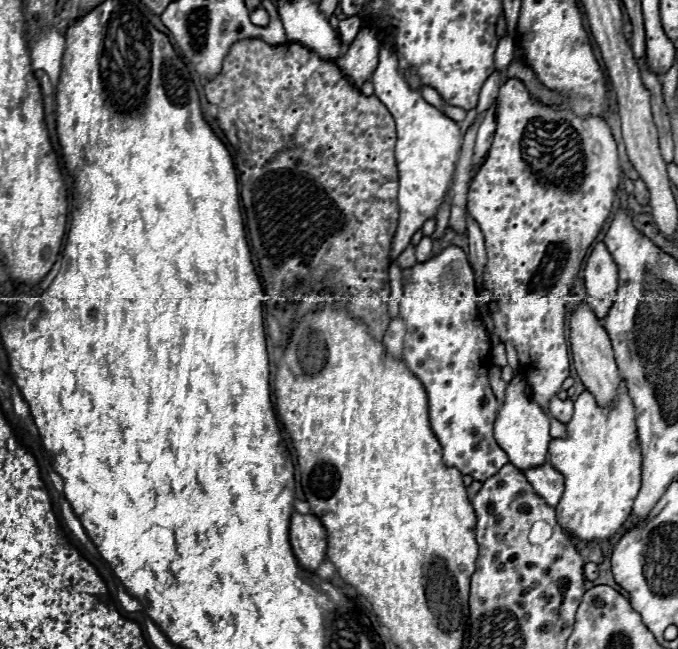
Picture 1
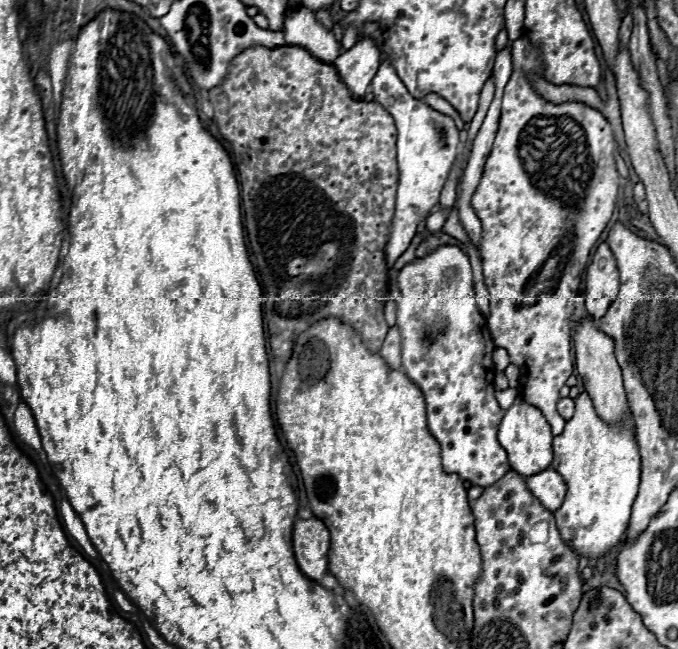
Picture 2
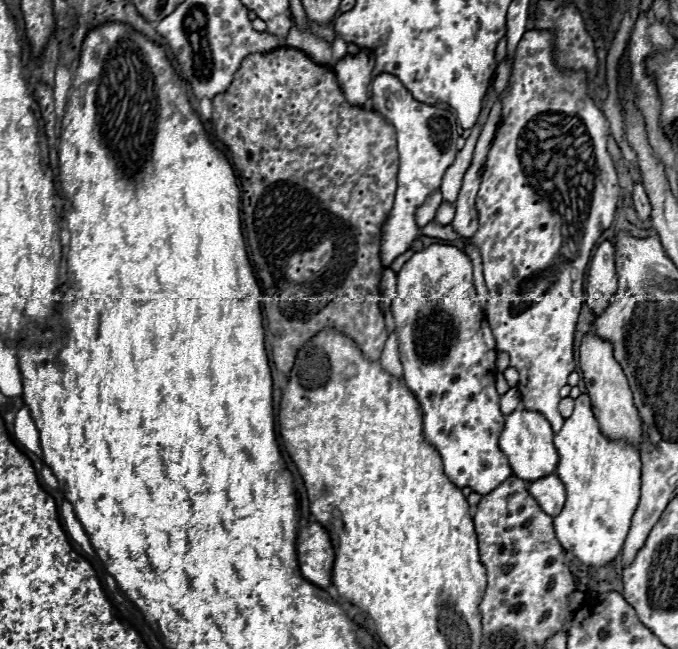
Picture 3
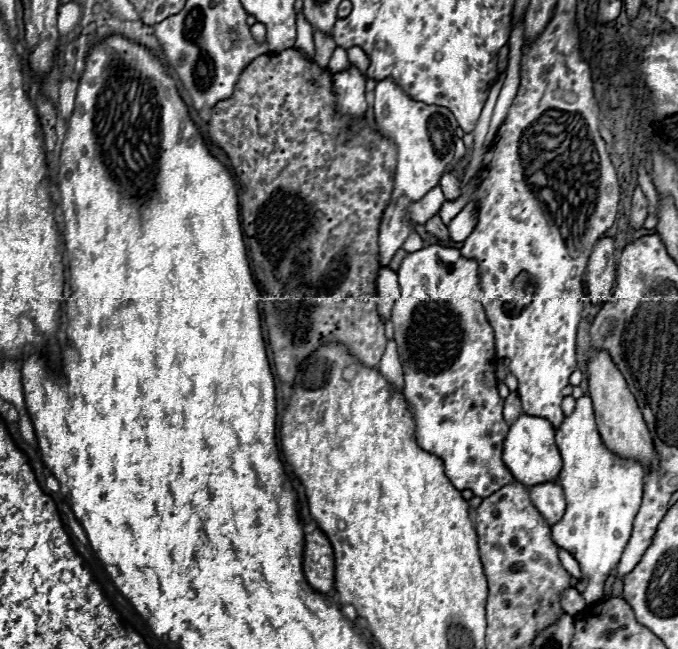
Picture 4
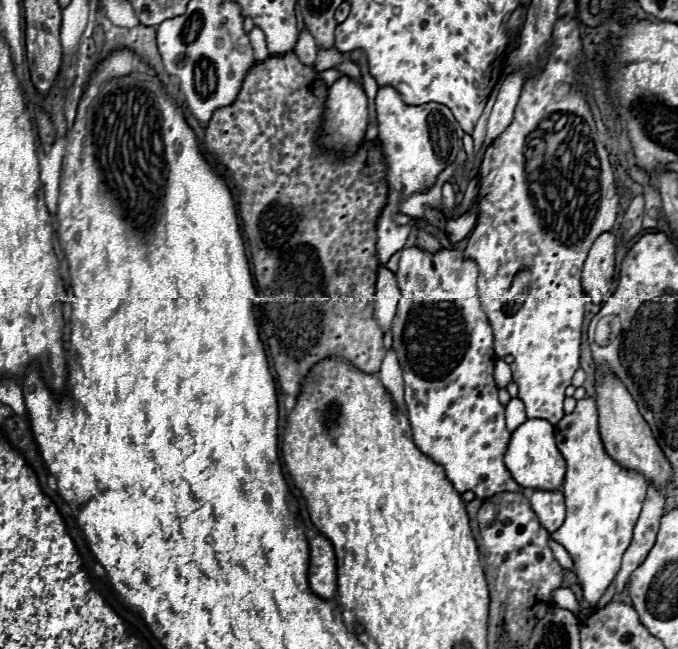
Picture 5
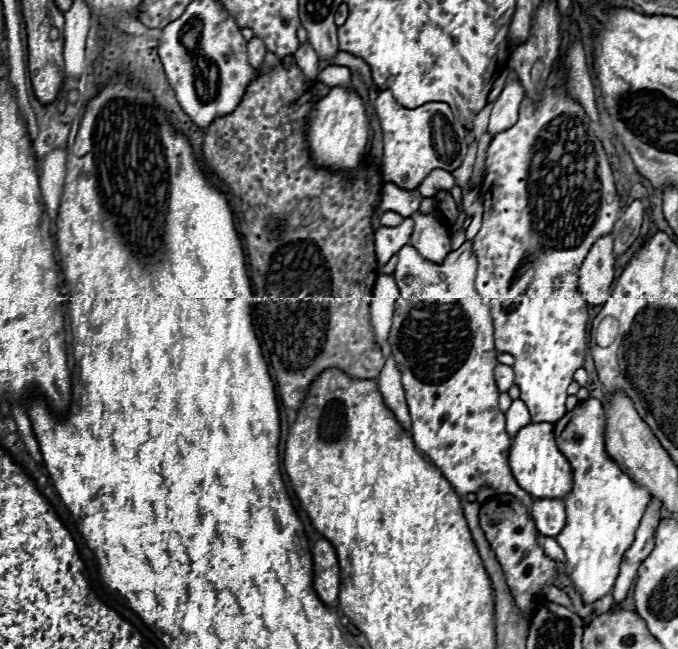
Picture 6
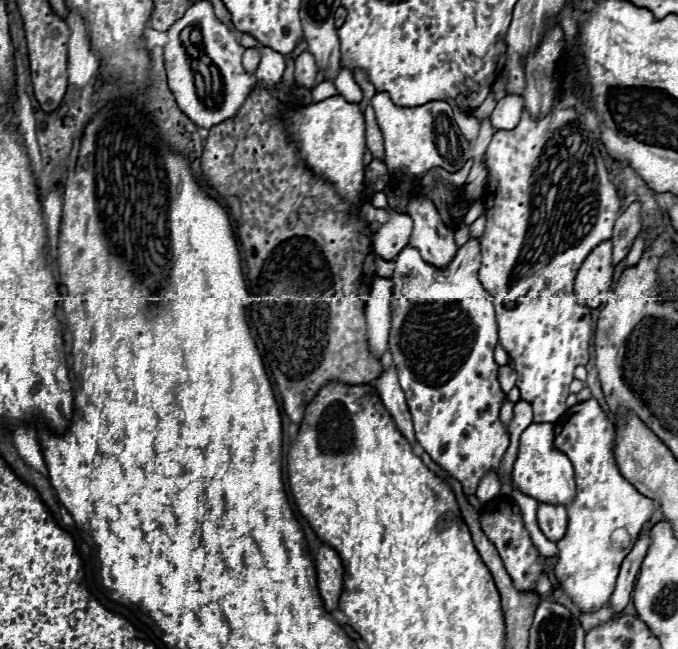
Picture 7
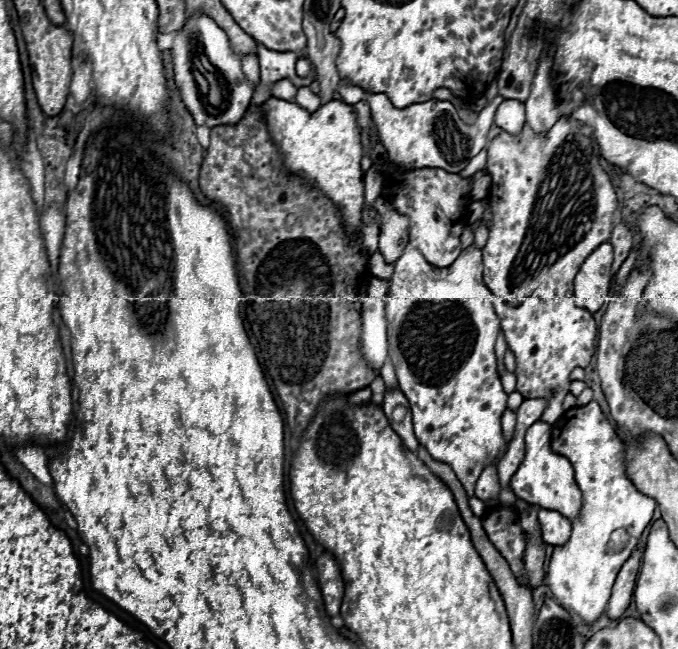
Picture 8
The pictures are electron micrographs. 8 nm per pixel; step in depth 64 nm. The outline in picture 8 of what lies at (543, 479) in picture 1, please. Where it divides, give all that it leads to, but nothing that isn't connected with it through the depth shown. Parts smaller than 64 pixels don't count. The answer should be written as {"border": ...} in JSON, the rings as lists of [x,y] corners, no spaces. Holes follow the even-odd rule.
{"border":[[[542,508],[538,512],[538,520],[542,526],[542,538],[546,544],[562,546],[568,542],[570,534],[572,534],[572,522],[568,518],[564,518],[560,512]]]}

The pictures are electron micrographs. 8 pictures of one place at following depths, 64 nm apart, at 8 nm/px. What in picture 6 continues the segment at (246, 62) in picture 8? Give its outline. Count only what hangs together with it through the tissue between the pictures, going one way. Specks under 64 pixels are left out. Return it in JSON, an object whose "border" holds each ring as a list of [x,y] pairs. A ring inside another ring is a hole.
{"border":[[[252,38],[248,42],[248,64],[252,68],[258,68],[258,64],[262,64],[264,56],[266,56],[266,46],[262,44],[260,38]]]}

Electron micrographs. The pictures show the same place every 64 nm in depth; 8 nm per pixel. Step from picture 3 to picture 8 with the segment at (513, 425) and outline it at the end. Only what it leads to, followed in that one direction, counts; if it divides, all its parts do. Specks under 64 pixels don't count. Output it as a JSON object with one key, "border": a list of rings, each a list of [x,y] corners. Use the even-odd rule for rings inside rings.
{"border":[[[538,420],[528,428],[526,458],[520,464],[520,468],[516,470],[516,474],[512,476],[510,488],[518,498],[522,498],[530,504],[536,504],[546,510],[560,510],[560,514],[564,514],[568,520],[576,520],[580,516],[580,508],[582,508],[582,492],[574,482],[572,464],[564,456],[552,452],[550,442],[552,442],[552,426],[550,424]]]}

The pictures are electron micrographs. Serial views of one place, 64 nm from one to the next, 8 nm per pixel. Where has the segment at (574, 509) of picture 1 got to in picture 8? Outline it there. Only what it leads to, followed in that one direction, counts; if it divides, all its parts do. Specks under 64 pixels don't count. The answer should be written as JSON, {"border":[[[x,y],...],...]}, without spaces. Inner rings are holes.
{"border":[[[590,402],[586,406],[576,406],[564,412],[564,416],[554,424],[554,434],[552,434],[552,450],[566,456],[570,460],[570,464],[574,466],[576,472],[576,484],[582,490],[582,510],[580,516],[572,522],[572,536],[564,546],[556,546],[554,554],[550,558],[546,576],[544,576],[544,584],[550,588],[554,600],[564,606],[566,610],[574,610],[582,620],[580,624],[590,626],[594,624],[600,614],[604,614],[608,600],[610,600],[610,592],[612,592],[612,584],[616,580],[618,570],[622,568],[622,564],[630,558],[630,554],[634,552],[644,528],[650,524],[652,520],[652,512],[656,508],[656,502],[648,496],[644,496],[642,492],[636,490],[636,486],[632,484],[632,480],[626,474],[626,452],[624,452],[624,442],[618,438],[618,434],[614,432],[614,428],[610,426],[610,422],[606,420],[606,416],[602,414],[598,402]],[[616,530],[624,530],[628,534],[628,540],[624,546],[612,546],[610,538]]]}

